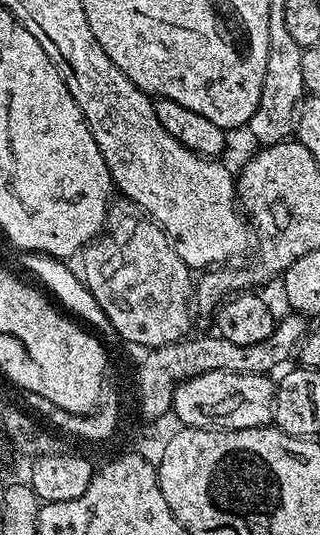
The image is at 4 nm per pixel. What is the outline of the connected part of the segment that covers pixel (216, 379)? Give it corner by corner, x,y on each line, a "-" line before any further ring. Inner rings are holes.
212,370
208,374
200,374
196,378
188,378
178,385
174,391
173,415
178,415
178,424
187,428
217,428
231,432
232,430
248,430
249,428
265,428
274,419
275,381
266,374
232,374
224,370

